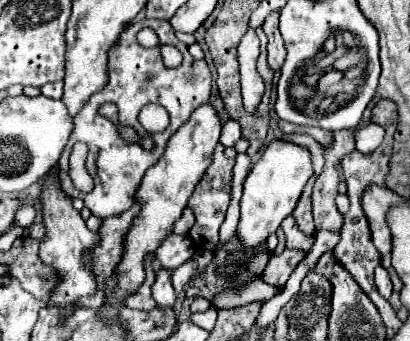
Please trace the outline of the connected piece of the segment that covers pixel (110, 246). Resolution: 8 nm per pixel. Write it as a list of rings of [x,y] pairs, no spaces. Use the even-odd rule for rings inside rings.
[[[140,204],[132,206],[130,210],[126,210],[120,216],[112,216],[112,218],[104,218],[102,226],[100,226],[100,244],[96,248],[92,248],[92,264],[94,264],[94,274],[96,274],[96,282],[98,282],[98,294],[92,298],[84,298],[80,304],[88,306],[88,308],[96,308],[104,304],[104,296],[102,296],[102,286],[106,276],[110,276],[114,272],[114,268],[120,264],[122,256],[124,256],[124,234],[132,228],[134,222],[134,214],[140,212]]]

